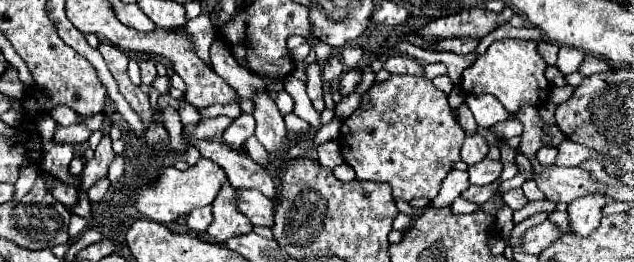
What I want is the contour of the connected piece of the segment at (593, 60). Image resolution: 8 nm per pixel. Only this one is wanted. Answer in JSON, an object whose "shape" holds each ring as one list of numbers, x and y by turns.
{"shape":[[590,54,584,58,584,62,578,68,578,72,584,74,584,76,592,76,592,74,598,74,598,72,608,72,608,70,610,70,610,66,608,66,606,60,590,56]]}

